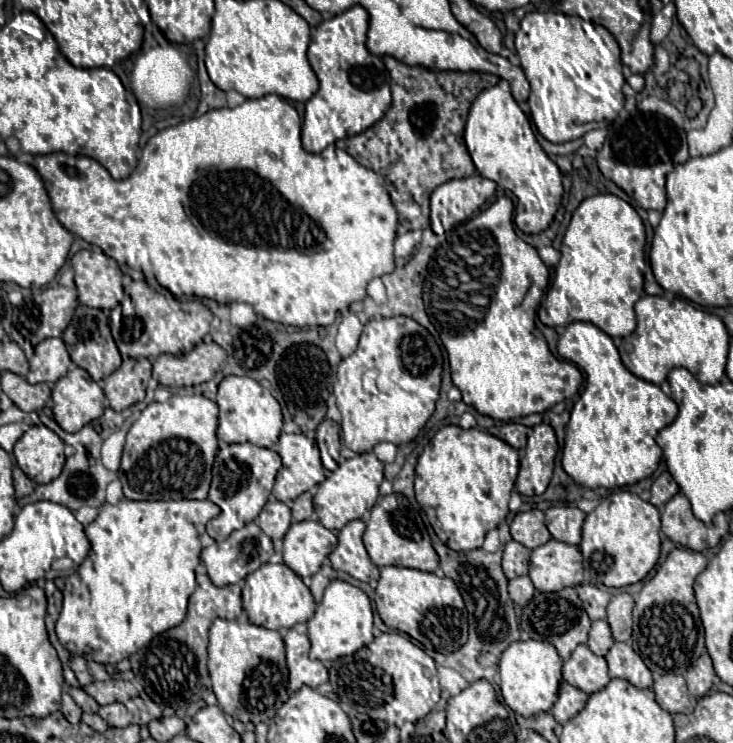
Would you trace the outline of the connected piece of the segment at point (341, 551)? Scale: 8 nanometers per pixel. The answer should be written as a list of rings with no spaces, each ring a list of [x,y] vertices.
[[[351,521],[339,531],[339,545],[333,549],[329,555],[329,561],[333,569],[345,571],[351,577],[359,581],[369,581],[373,563],[363,547],[361,535],[365,533],[365,523],[363,521]]]

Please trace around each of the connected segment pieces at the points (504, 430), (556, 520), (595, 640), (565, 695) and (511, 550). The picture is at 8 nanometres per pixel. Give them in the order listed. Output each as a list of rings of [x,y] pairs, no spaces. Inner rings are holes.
[[[505,423],[505,425],[499,425],[499,427],[493,427],[491,429],[497,437],[501,437],[503,441],[507,441],[511,447],[515,449],[521,449],[525,447],[527,443],[527,427],[525,425],[519,425],[519,423]]]
[[[549,507],[545,511],[545,523],[549,533],[563,543],[579,545],[581,541],[581,525],[585,521],[585,513],[579,507]]]
[[[593,621],[591,625],[591,633],[589,633],[589,649],[595,653],[595,655],[607,655],[607,651],[611,649],[611,645],[615,643],[613,635],[611,635],[611,629],[607,625],[607,621]]]
[[[567,681],[561,683],[561,691],[559,691],[559,699],[553,705],[553,717],[557,721],[567,721],[571,717],[575,717],[587,703],[589,695],[583,693],[581,689],[569,685]]]
[[[509,541],[503,551],[503,571],[505,571],[507,579],[527,575],[529,557],[531,557],[531,551],[525,545],[521,545],[517,541]]]

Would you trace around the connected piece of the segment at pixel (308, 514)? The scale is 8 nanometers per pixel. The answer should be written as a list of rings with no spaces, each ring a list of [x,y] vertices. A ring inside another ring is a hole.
[[[303,493],[301,497],[297,497],[293,501],[293,521],[305,521],[305,519],[313,519],[315,513],[313,513],[313,497],[311,493]]]

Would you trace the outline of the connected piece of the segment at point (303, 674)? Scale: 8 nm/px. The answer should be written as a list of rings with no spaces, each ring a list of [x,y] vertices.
[[[289,629],[285,635],[285,649],[287,649],[287,667],[289,667],[289,689],[297,691],[303,685],[317,687],[329,679],[329,673],[321,661],[309,659],[311,641],[307,635]]]

